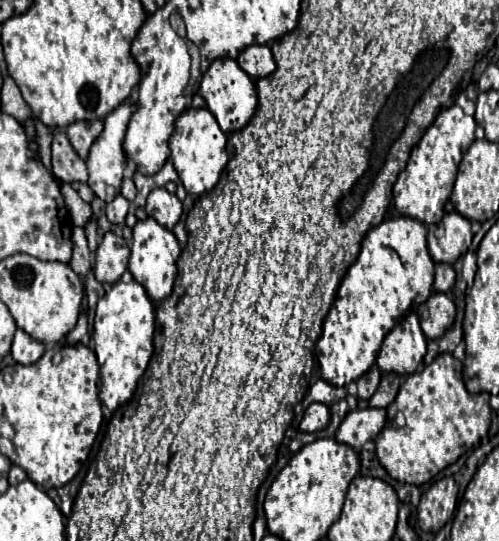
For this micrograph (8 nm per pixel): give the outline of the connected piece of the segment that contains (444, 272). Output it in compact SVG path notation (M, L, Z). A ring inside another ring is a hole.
M436 264L436 278L434 278L434 290L450 292L454 286L456 274L450 264Z

